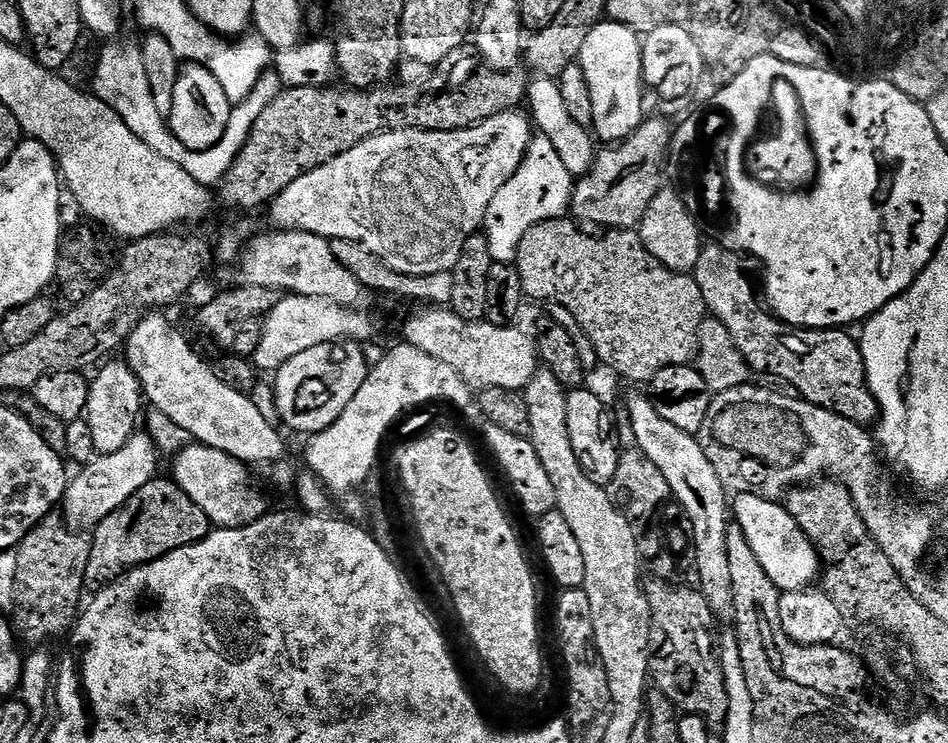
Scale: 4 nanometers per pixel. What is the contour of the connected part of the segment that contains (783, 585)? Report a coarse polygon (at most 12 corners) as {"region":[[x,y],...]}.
{"region":[[742,492],[730,512],[781,593],[822,561],[783,503]]}

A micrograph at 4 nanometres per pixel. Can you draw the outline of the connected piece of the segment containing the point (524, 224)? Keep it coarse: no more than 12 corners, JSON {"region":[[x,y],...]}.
{"region":[[533,135],[494,194],[482,235],[513,263],[530,226],[569,211],[574,177]]}

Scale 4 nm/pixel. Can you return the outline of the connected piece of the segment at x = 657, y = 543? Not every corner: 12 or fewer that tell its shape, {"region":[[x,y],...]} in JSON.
{"region":[[616,416],[618,470],[608,497],[630,522],[638,554],[656,560],[663,535],[644,532],[672,491]]}

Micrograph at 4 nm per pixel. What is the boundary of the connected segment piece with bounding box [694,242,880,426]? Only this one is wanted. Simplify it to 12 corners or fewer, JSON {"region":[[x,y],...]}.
{"region":[[705,243],[694,275],[753,373],[861,426],[880,407],[859,343],[792,328],[740,258]]}

